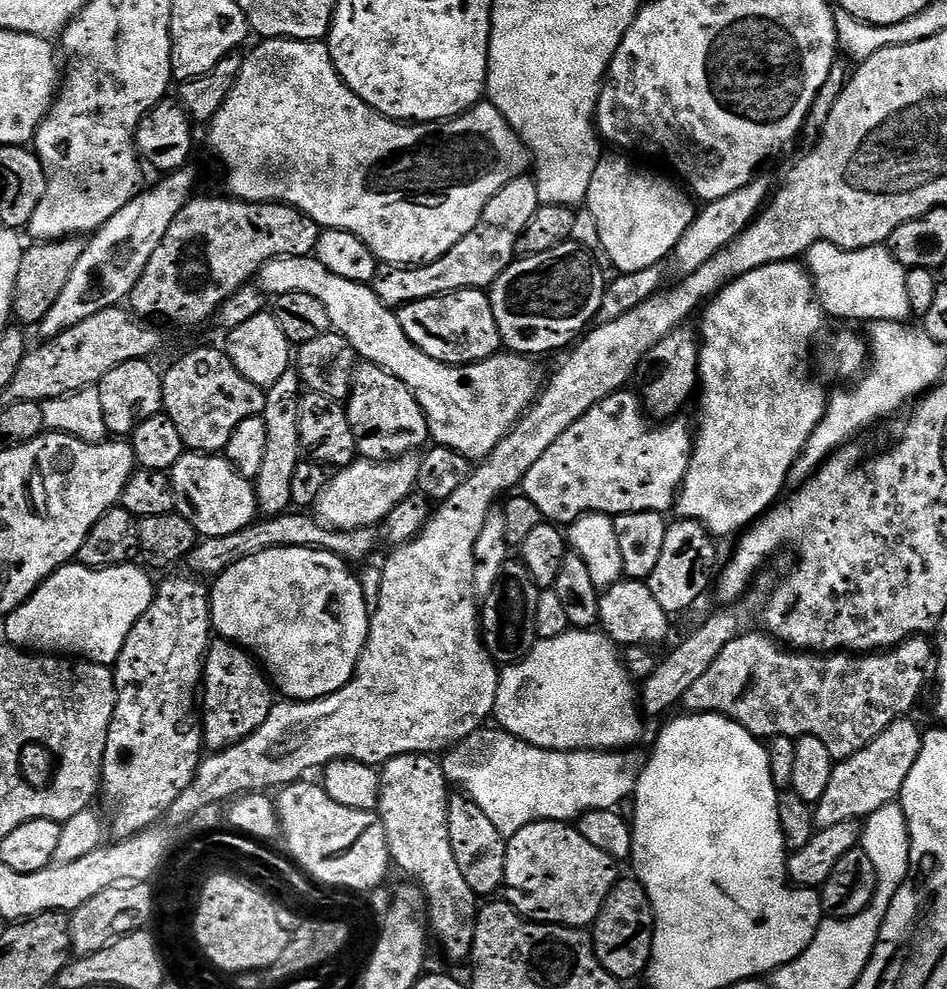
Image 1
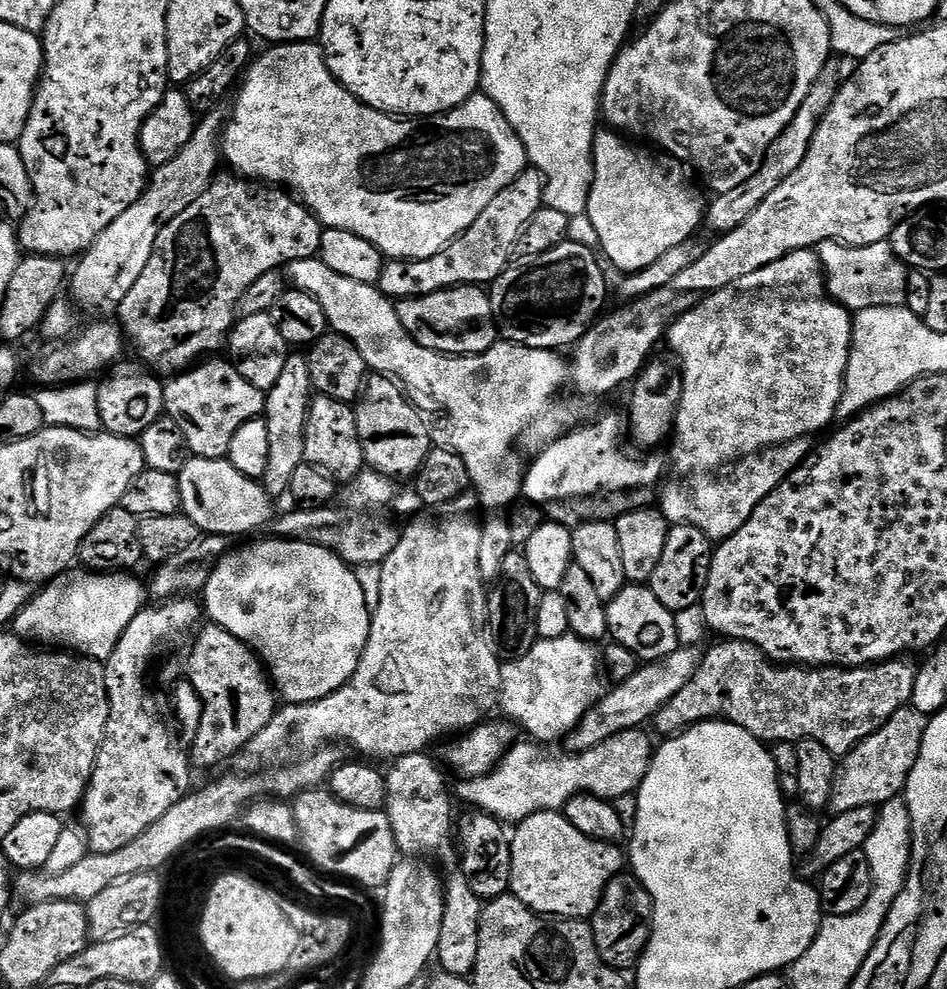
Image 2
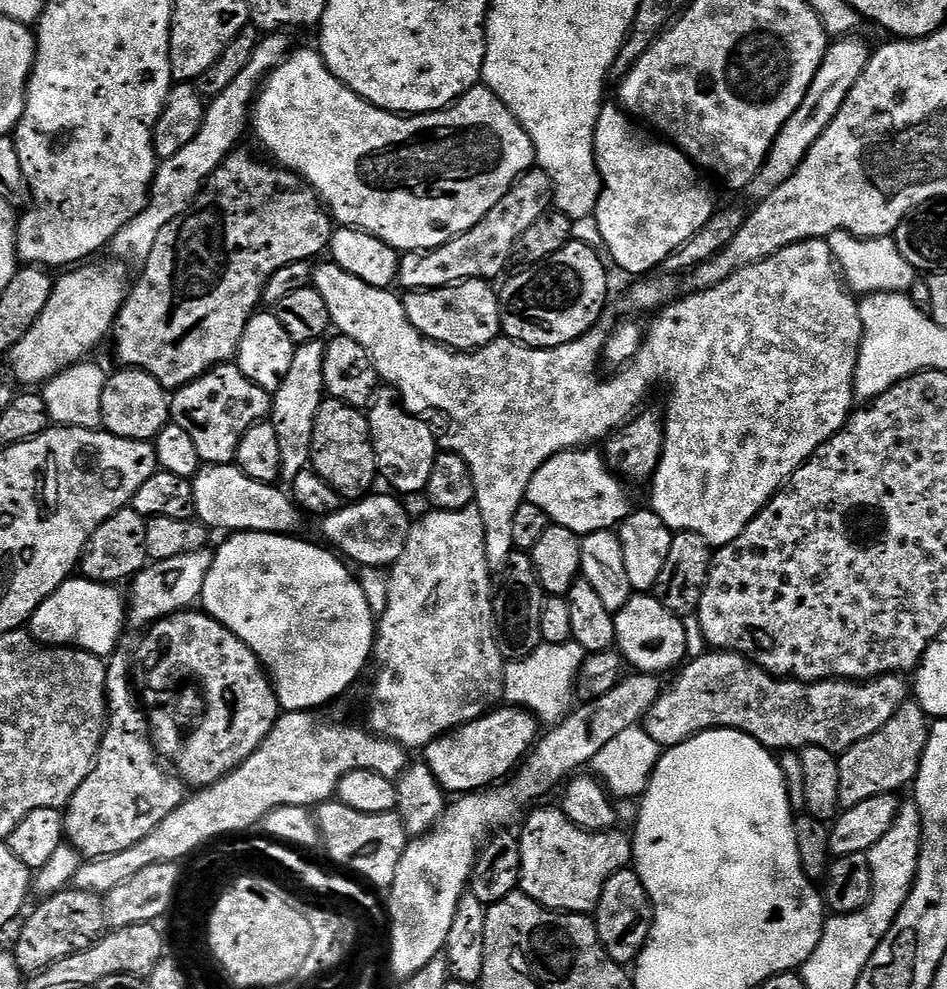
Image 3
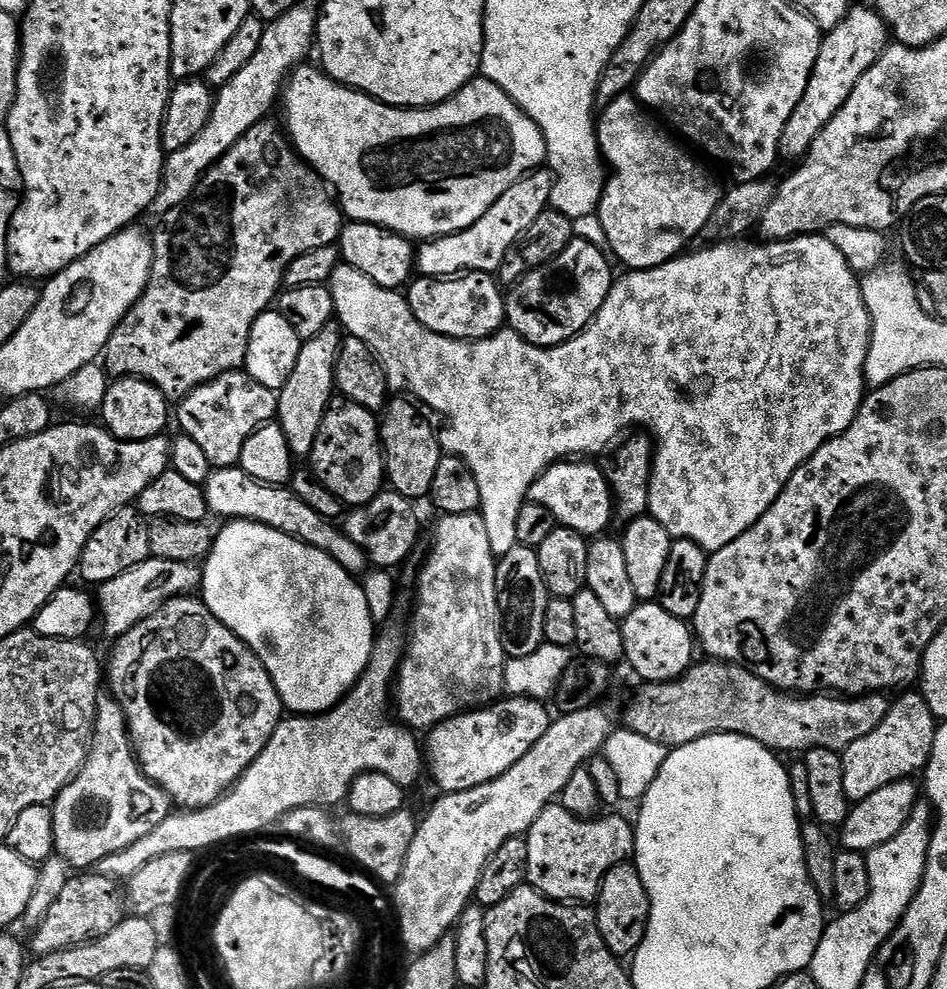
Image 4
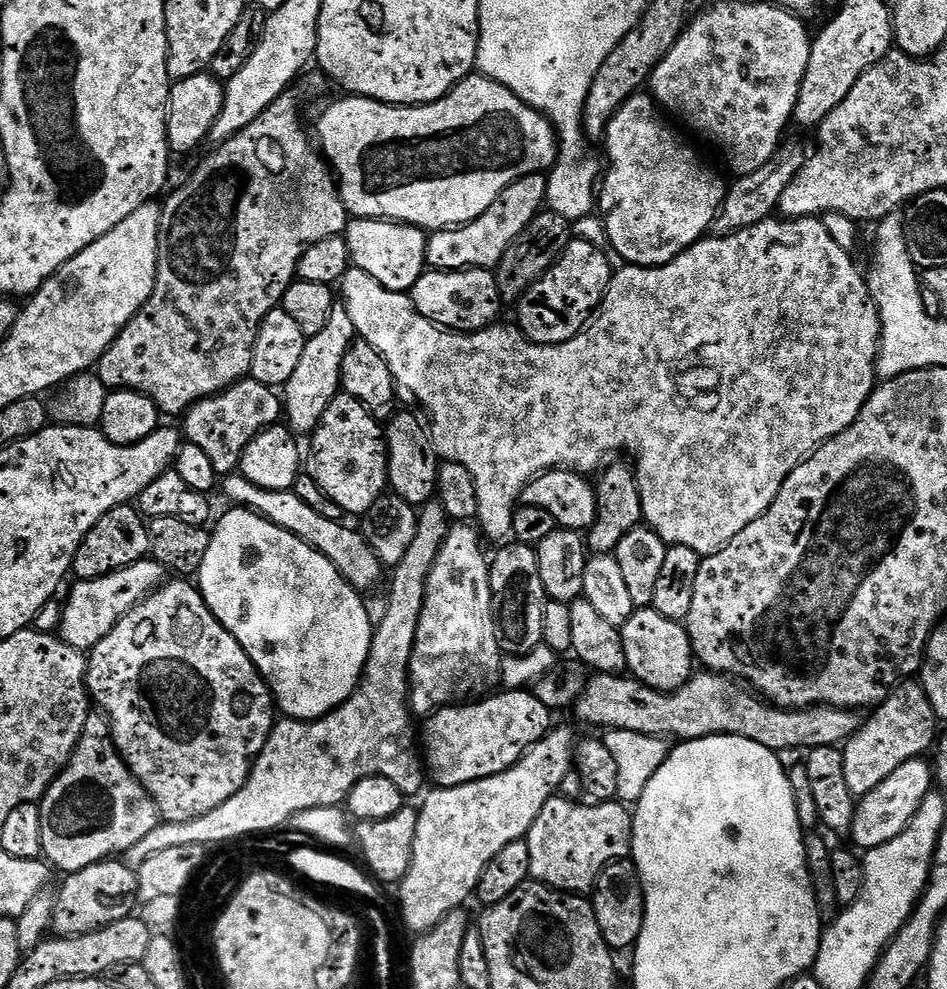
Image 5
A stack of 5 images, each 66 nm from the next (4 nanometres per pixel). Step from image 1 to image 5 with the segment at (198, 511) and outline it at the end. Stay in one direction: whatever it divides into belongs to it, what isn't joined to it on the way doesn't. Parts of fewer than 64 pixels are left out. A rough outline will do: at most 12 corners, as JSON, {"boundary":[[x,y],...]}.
{"boundary":[[223,477],[224,496],[318,550],[368,594],[382,565],[363,532],[322,518],[295,490]]}

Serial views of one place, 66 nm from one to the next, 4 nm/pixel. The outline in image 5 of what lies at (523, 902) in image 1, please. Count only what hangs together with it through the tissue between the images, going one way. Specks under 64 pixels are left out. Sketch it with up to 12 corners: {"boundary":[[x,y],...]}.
{"boundary":[[559,794],[526,837],[531,879],[591,893],[632,855],[620,802]]}

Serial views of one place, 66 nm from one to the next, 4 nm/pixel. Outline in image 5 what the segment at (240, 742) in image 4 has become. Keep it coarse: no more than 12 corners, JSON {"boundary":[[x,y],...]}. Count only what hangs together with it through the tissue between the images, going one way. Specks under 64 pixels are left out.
{"boundary":[[172,578],[88,656],[167,822],[238,794],[274,697]]}

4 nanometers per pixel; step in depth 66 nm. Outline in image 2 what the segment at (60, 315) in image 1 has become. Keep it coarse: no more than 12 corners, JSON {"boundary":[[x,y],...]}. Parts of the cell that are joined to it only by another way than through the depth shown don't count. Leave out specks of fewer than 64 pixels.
{"boundary":[[226,124],[190,142],[79,257],[71,299],[118,306],[158,234],[212,184]]}

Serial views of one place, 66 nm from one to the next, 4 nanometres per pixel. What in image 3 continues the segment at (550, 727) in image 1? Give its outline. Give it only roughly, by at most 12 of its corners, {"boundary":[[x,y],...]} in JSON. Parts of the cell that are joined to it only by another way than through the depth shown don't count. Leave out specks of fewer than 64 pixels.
{"boundary":[[541,643],[504,666],[504,700],[541,725],[574,700],[584,649]]}

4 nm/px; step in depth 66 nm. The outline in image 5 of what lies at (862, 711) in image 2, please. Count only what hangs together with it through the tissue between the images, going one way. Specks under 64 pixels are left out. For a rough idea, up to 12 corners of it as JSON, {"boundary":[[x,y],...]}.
{"boundary":[[697,671],[674,692],[598,672],[576,699],[599,730],[835,748],[851,708],[777,708]]}

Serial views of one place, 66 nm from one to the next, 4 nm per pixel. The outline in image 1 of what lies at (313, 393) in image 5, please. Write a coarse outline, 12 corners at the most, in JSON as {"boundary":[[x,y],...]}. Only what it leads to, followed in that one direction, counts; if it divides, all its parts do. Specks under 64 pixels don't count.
{"boundary":[[300,373],[266,392],[266,458],[254,477],[265,517],[293,507],[302,459]]}

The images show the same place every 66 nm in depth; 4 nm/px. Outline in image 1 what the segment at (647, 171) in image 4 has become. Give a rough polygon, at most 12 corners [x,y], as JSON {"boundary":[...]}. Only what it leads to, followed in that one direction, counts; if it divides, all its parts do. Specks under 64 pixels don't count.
{"boundary":[[605,155],[586,209],[615,271],[671,257],[698,208]]}

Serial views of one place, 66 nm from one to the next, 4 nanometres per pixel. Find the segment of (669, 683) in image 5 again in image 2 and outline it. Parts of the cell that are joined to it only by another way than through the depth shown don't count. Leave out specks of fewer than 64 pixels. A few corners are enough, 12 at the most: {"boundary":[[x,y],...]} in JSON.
{"boundary":[[651,587],[607,601],[608,631],[637,661],[681,647],[677,617]]}

